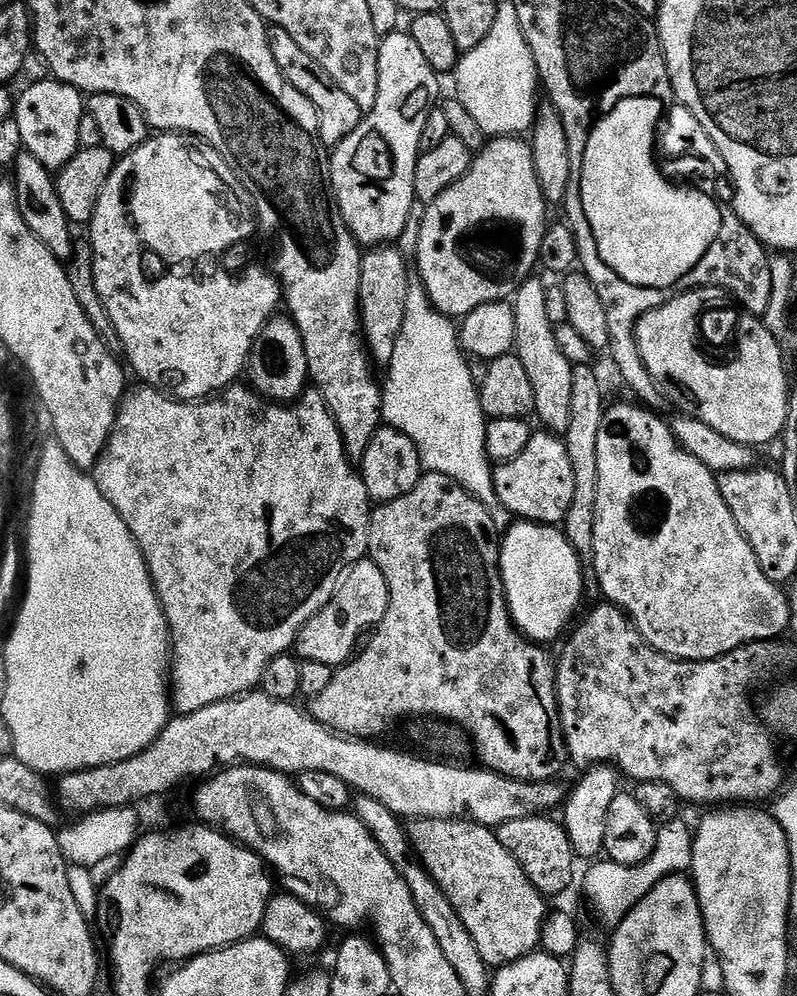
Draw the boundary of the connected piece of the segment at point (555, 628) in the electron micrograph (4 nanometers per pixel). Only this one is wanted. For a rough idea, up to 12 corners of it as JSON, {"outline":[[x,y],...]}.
{"outline":[[559,527],[507,529],[500,573],[513,624],[544,646],[584,596]]}

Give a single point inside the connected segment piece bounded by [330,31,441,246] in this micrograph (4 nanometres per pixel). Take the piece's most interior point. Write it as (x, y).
(372, 171)

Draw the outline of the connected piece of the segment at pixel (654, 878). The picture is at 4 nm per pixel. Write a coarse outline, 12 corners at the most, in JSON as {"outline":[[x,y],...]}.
{"outline":[[693,829],[657,831],[645,864],[604,858],[584,876],[596,912],[615,926],[654,885],[691,869]]}

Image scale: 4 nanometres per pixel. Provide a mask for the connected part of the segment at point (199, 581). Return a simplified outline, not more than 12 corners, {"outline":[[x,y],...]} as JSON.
{"outline":[[147,386],[98,490],[180,714],[253,691],[368,556],[323,394]]}

